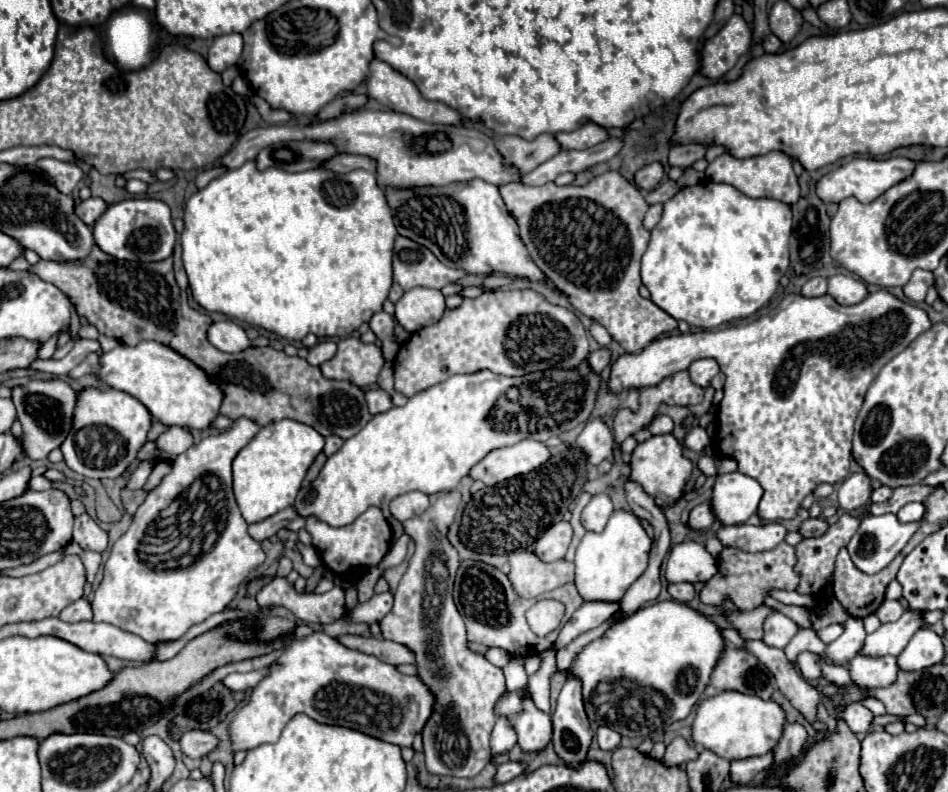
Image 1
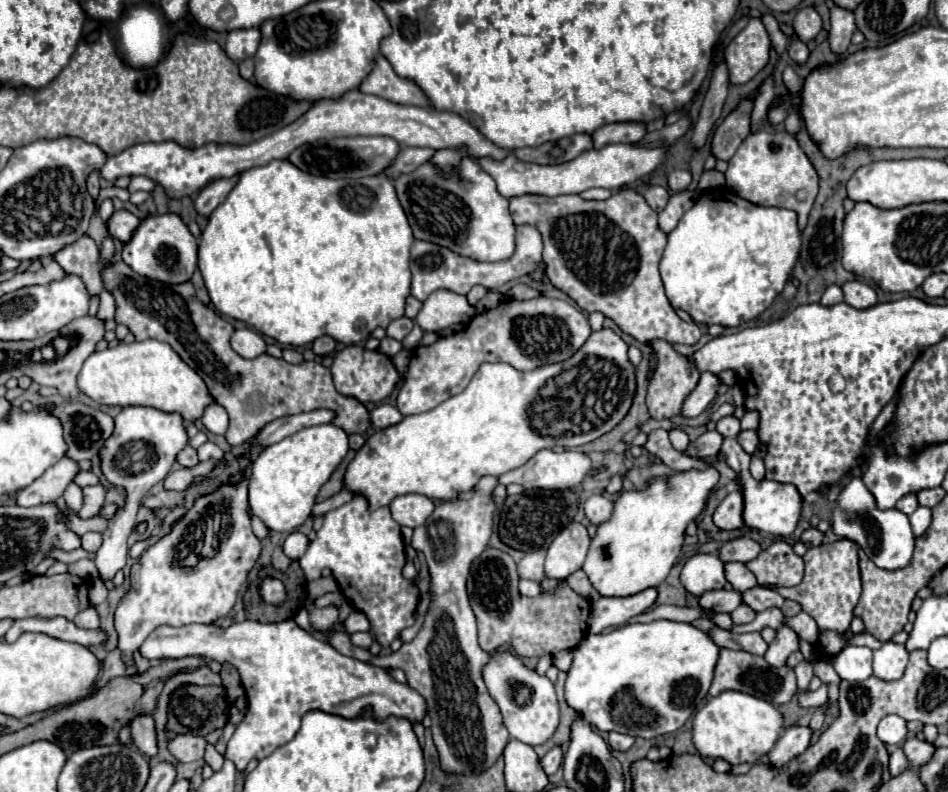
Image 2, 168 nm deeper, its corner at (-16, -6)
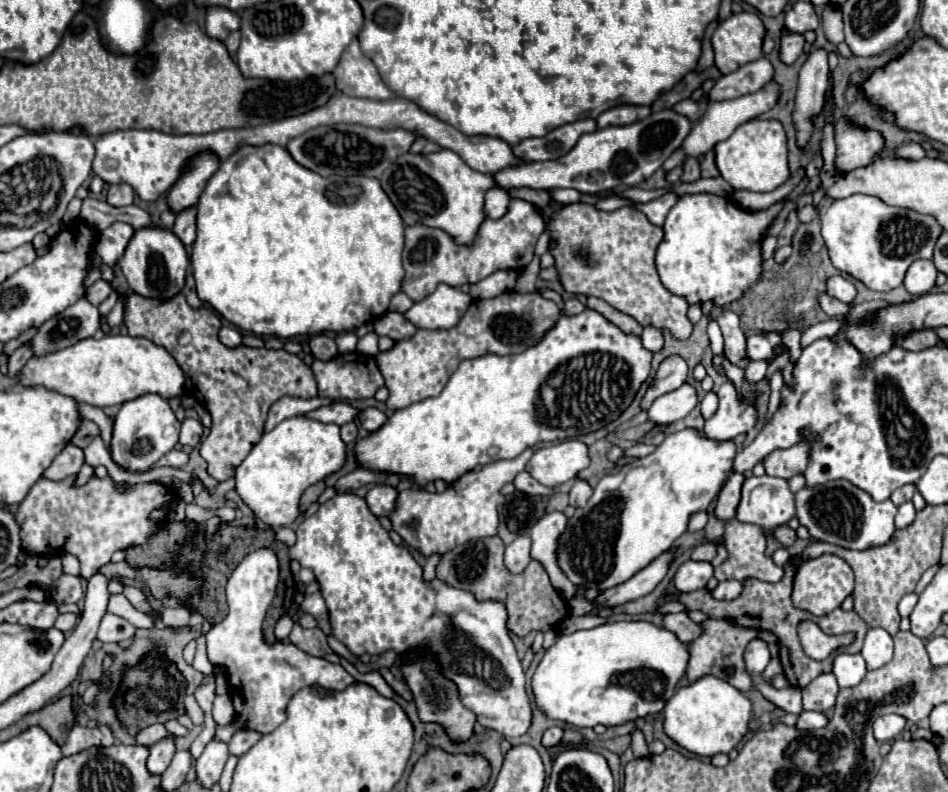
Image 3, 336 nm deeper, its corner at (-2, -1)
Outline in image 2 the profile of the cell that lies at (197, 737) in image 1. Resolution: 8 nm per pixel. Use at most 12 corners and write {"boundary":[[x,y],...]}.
{"boundary":[[180,734],[168,742],[178,762],[204,758],[206,740]]}

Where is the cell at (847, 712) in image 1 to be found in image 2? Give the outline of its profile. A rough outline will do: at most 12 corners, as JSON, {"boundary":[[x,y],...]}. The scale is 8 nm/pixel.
{"boundary":[[886,716],[878,724],[878,738],[890,746],[908,736],[906,720]]}

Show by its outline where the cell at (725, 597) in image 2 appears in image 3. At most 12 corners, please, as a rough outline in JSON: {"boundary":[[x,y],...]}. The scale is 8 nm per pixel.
{"boundary":[[722,581],[710,593],[714,599],[736,599],[744,585]]}

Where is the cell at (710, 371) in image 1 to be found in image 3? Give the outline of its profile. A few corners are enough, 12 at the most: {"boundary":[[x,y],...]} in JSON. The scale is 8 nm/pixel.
{"boundary":[[690,383],[658,397],[652,423],[684,419],[698,403]]}

